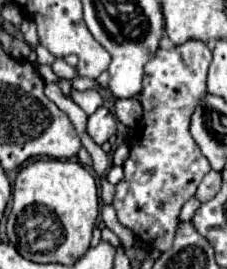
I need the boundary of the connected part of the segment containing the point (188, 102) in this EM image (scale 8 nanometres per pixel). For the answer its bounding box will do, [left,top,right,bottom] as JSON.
[113,41,211,251]

